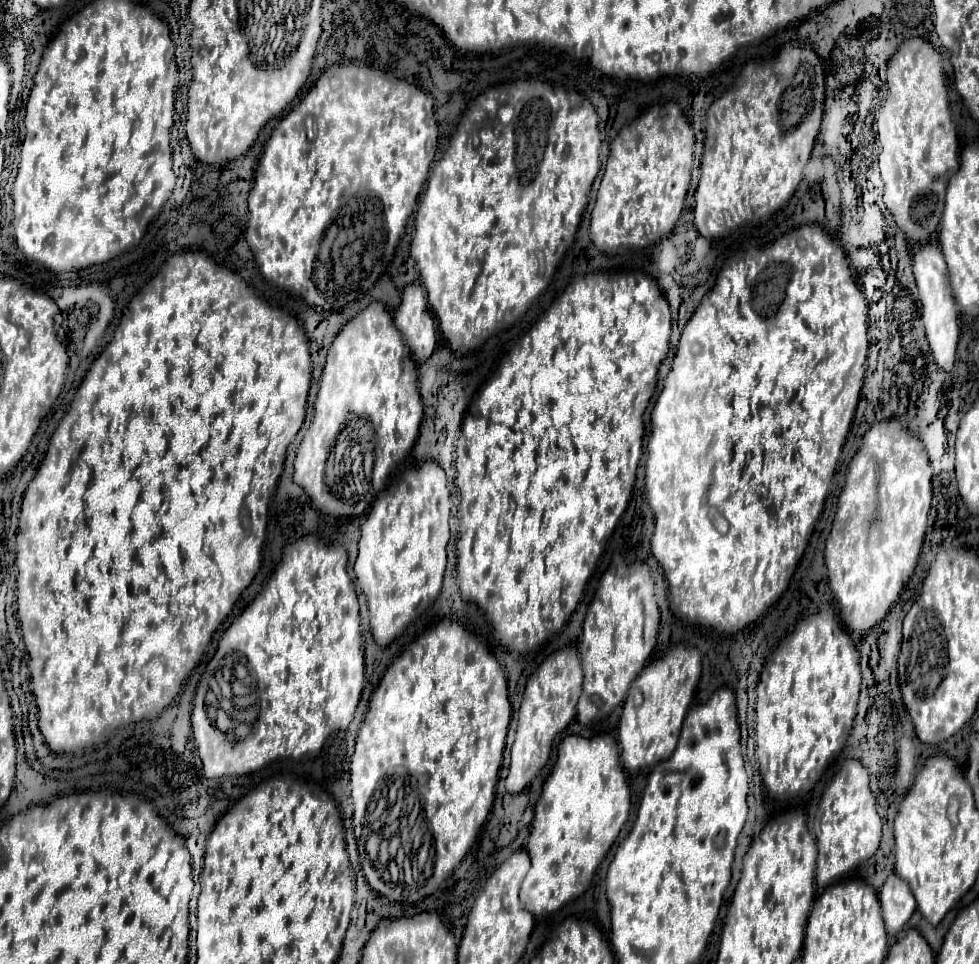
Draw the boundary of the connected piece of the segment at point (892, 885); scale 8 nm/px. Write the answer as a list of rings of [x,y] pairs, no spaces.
[[[892,873],[884,881],[884,885],[878,893],[878,899],[880,899],[880,905],[882,905],[886,931],[890,935],[898,935],[916,909],[914,895],[912,895],[910,887],[896,873]]]

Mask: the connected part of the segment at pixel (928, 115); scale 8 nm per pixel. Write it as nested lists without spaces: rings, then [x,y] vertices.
[[[910,37],[900,43],[886,71],[888,99],[882,115],[878,117],[878,137],[882,143],[882,153],[878,157],[882,181],[884,181],[884,203],[892,213],[900,231],[912,243],[926,243],[938,231],[944,195],[950,177],[958,171],[958,135],[952,123],[952,113],[948,107],[946,75],[942,69],[942,55],[924,37]]]

